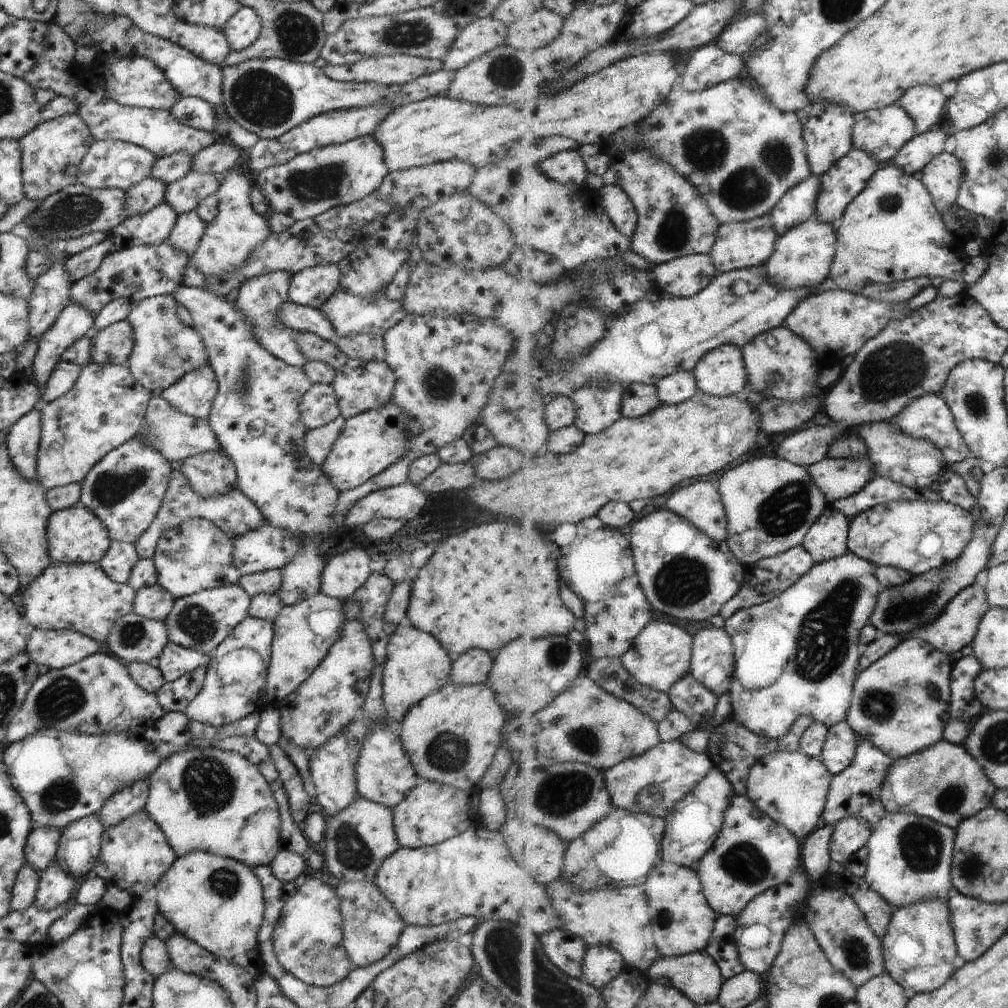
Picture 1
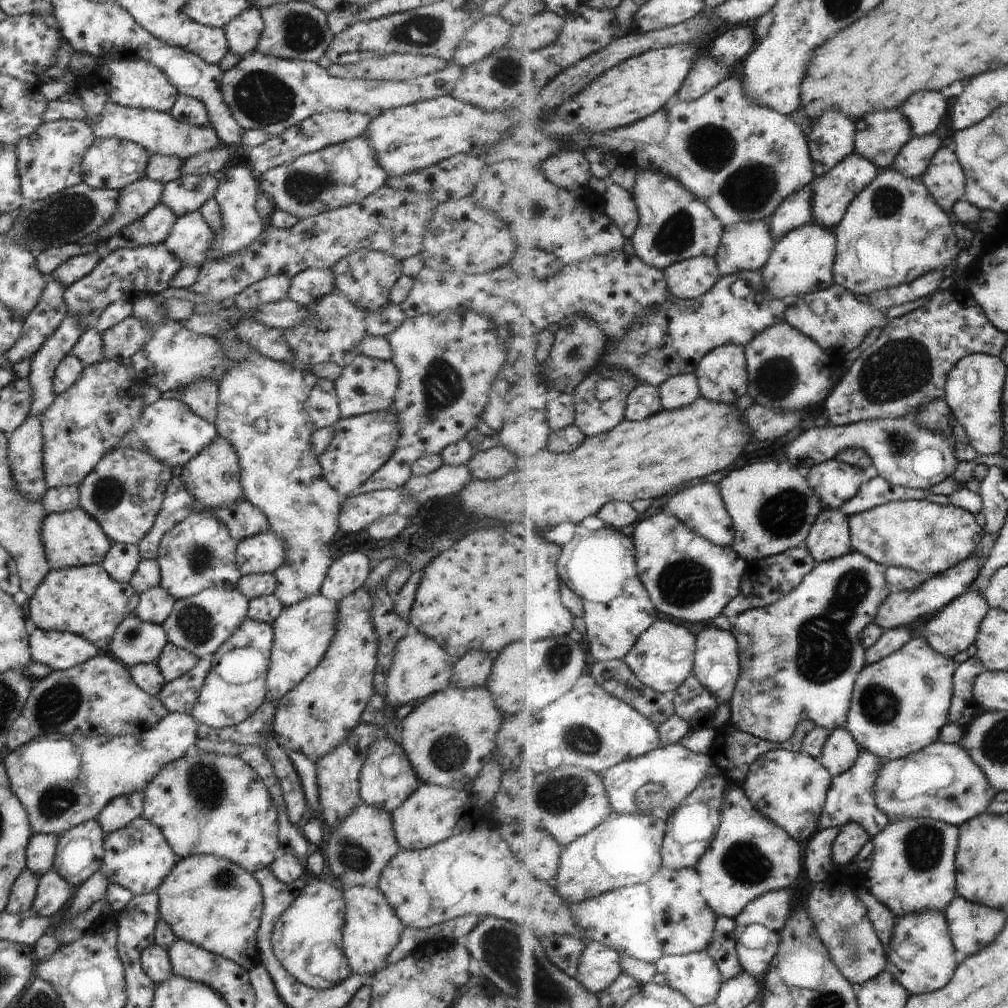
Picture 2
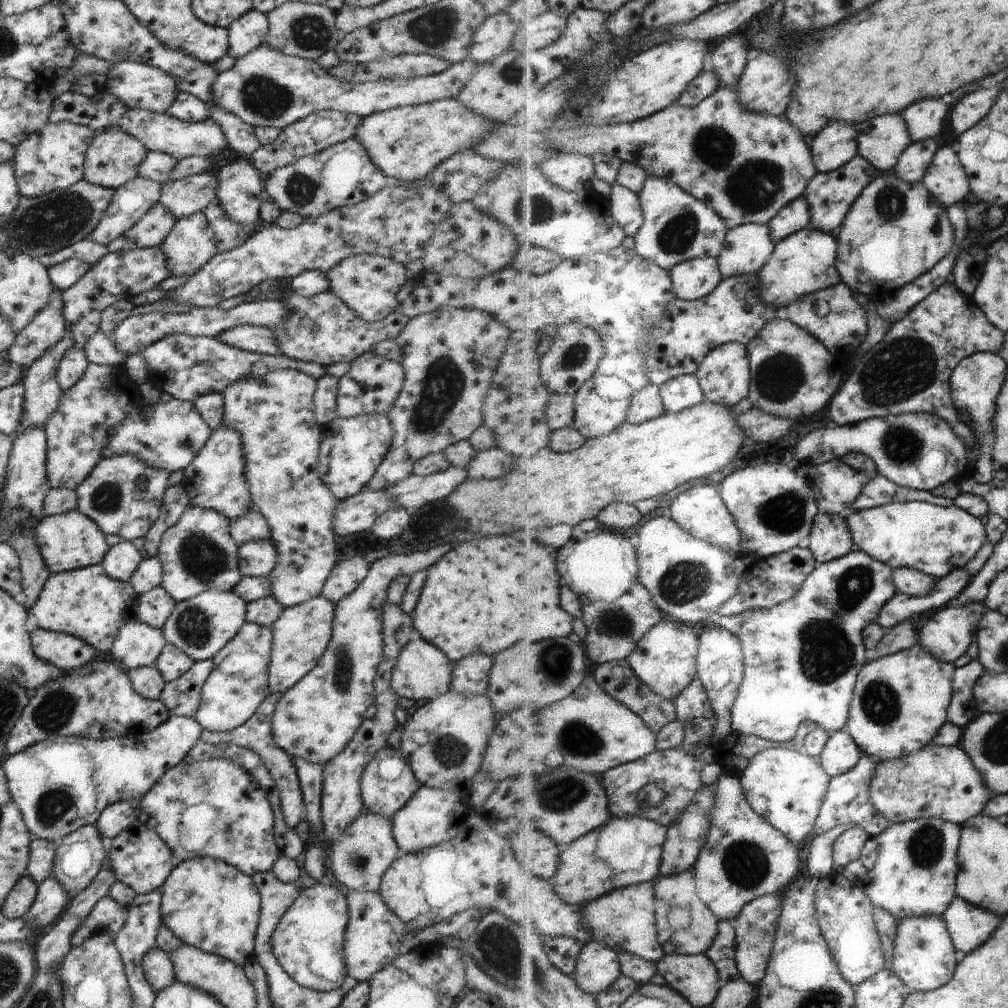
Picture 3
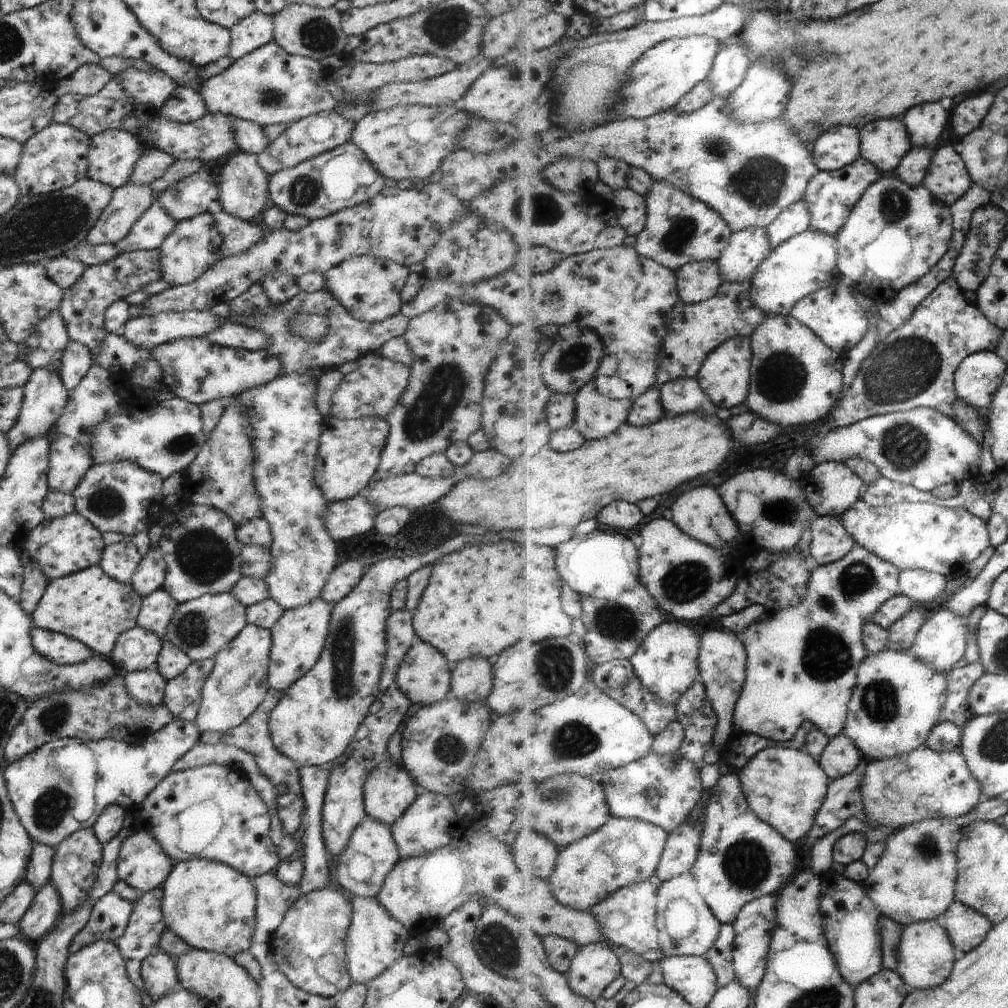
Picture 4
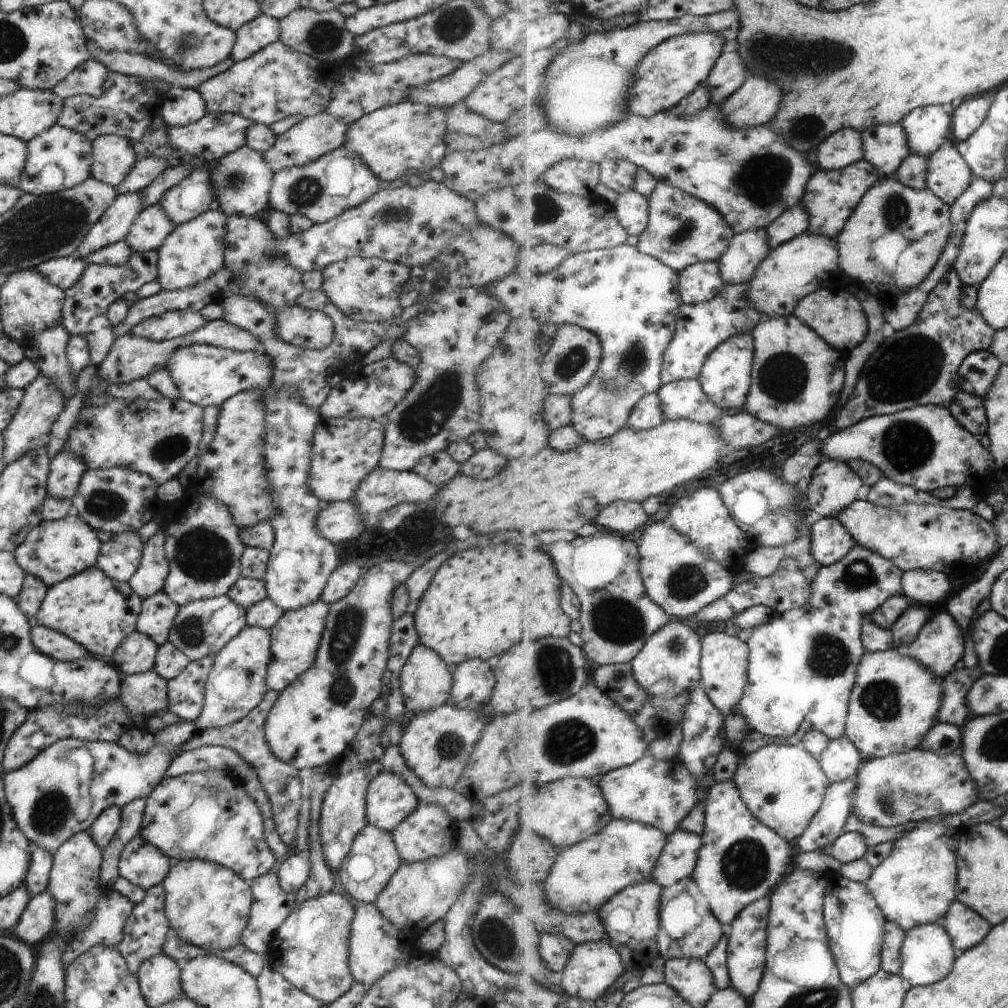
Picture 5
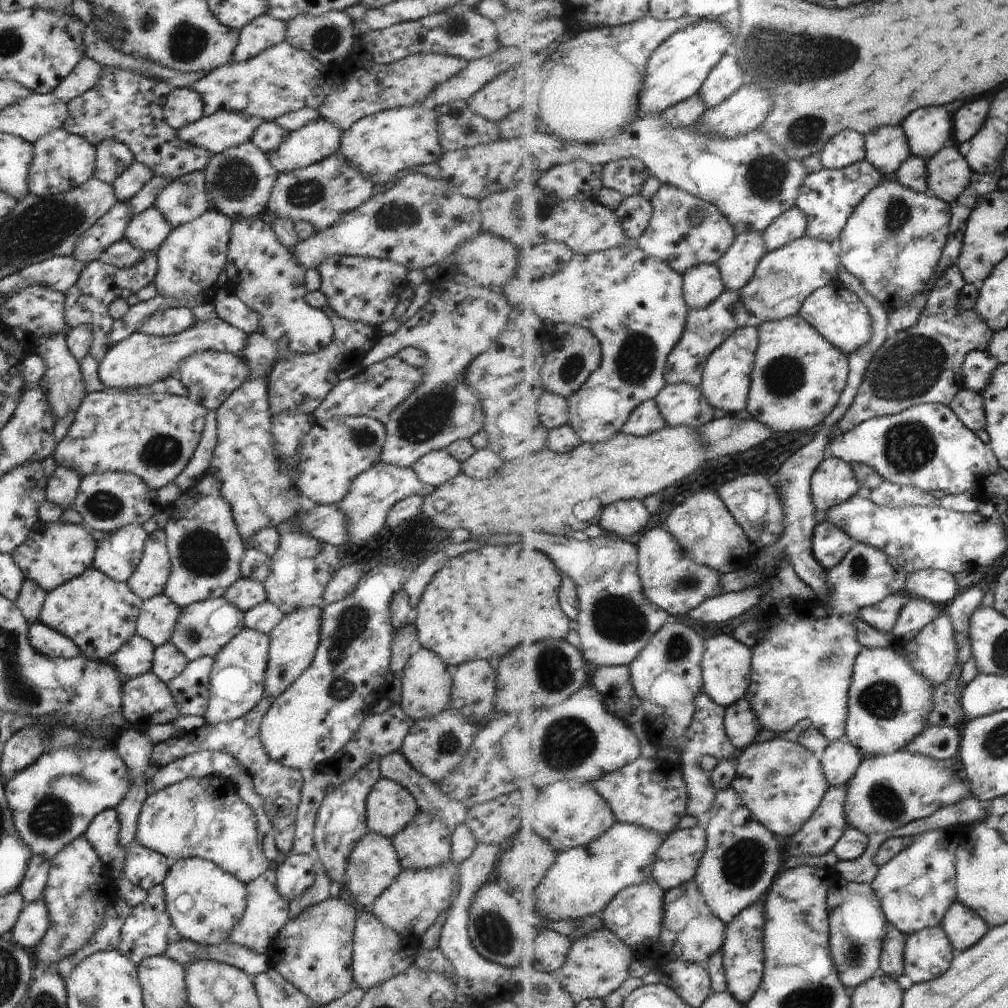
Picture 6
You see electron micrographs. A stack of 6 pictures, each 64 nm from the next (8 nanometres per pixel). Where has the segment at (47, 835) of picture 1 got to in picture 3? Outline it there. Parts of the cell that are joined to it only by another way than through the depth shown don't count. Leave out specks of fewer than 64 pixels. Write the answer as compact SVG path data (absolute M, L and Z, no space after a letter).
M32 838L28 847L28 862L26 876L36 884L51 876L51 866L54 858L56 843Z

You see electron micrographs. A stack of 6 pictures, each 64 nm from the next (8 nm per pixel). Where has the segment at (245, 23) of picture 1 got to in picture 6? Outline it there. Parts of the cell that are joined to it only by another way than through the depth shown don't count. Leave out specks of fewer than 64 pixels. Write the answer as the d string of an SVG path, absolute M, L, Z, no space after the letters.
M268 13L262 14L238 30L231 62L246 61L275 44L283 43L284 40L283 22L271 18Z

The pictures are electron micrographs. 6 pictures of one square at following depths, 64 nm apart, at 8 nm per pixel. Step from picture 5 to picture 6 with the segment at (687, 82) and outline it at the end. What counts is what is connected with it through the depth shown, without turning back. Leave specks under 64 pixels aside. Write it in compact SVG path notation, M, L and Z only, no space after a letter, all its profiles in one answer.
M699 20L693 26L677 30L659 46L647 62L646 81L643 82L639 109L643 114L663 114L672 106L694 97L702 89L710 72L722 61L733 34L721 22Z

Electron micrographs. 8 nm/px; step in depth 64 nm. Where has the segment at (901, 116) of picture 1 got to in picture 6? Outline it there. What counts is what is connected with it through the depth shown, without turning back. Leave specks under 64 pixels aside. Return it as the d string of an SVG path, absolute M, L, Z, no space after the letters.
M885 126L865 136L867 160L878 168L886 179L894 177L903 162L912 154L907 135L901 126Z

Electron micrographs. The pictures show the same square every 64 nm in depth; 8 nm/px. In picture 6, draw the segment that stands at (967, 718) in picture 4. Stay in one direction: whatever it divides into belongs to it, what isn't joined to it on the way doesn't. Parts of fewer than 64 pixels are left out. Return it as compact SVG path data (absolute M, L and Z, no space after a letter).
M961 678L947 679L941 686L936 686L934 690L934 709L931 710L930 717L927 718L927 728L930 726L956 726L962 727L966 721L961 706L961 698L965 694L966 684L961 684Z

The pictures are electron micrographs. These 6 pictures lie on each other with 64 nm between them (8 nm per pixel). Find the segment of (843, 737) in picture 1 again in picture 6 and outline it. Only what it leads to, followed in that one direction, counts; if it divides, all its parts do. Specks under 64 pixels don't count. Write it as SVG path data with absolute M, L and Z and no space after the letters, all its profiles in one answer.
M849 740L830 742L820 756L830 786L845 786L853 780L865 757Z

